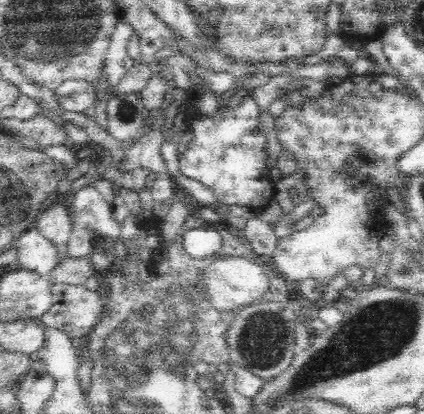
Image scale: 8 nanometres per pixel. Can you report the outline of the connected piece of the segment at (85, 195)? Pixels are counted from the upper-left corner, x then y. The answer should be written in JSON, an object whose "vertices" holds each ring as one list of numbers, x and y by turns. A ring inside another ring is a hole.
{"vertices":[[88,185,68,199,72,217,72,232,68,243,68,256,81,259,91,254,90,233,122,239,122,225,113,217,112,205,108,204,94,185]]}

